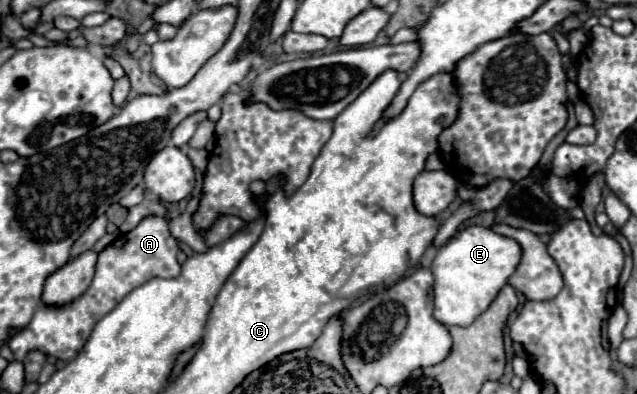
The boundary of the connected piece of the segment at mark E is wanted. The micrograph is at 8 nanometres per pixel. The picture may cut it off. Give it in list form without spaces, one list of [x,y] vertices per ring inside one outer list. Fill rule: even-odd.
[[[482,226],[464,228],[438,248],[438,254],[430,266],[434,276],[432,316],[448,328],[470,326],[508,282],[516,270],[516,262],[520,262],[520,246],[516,246],[512,238],[504,238]]]

